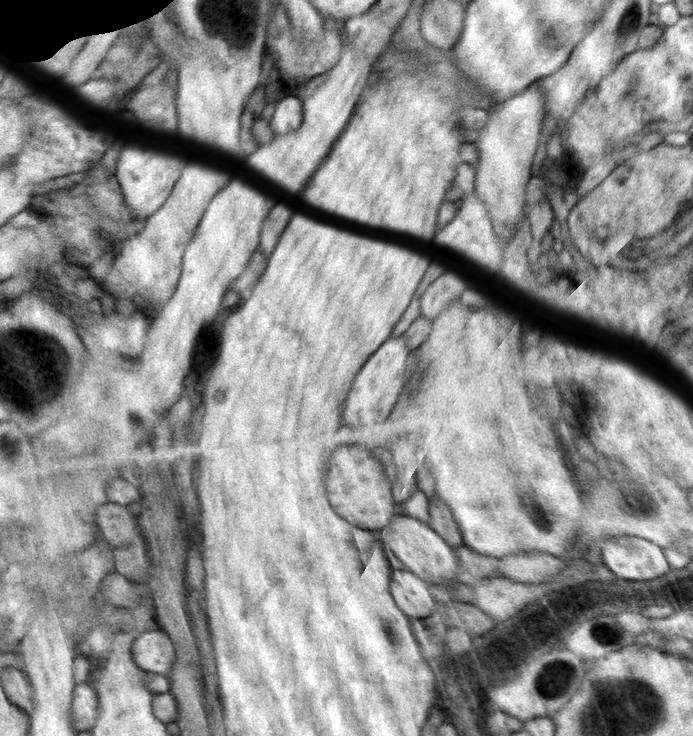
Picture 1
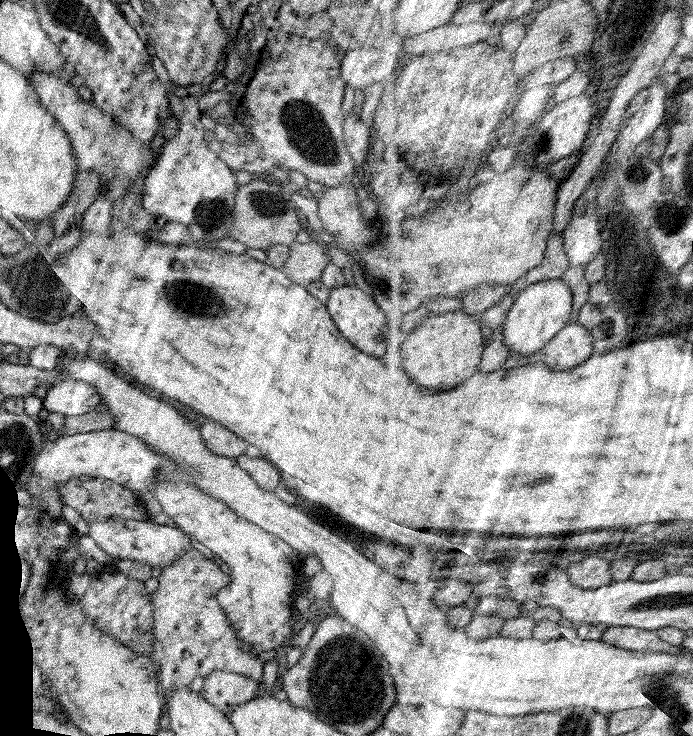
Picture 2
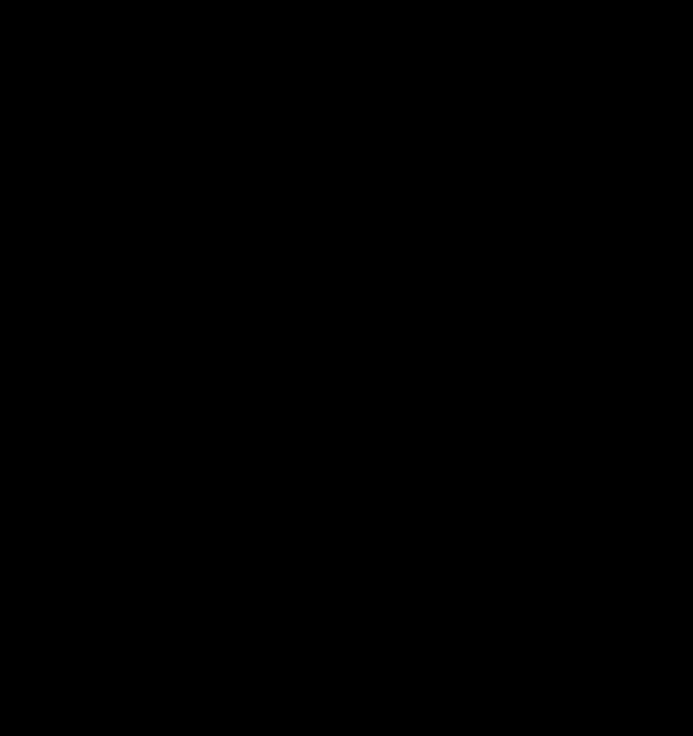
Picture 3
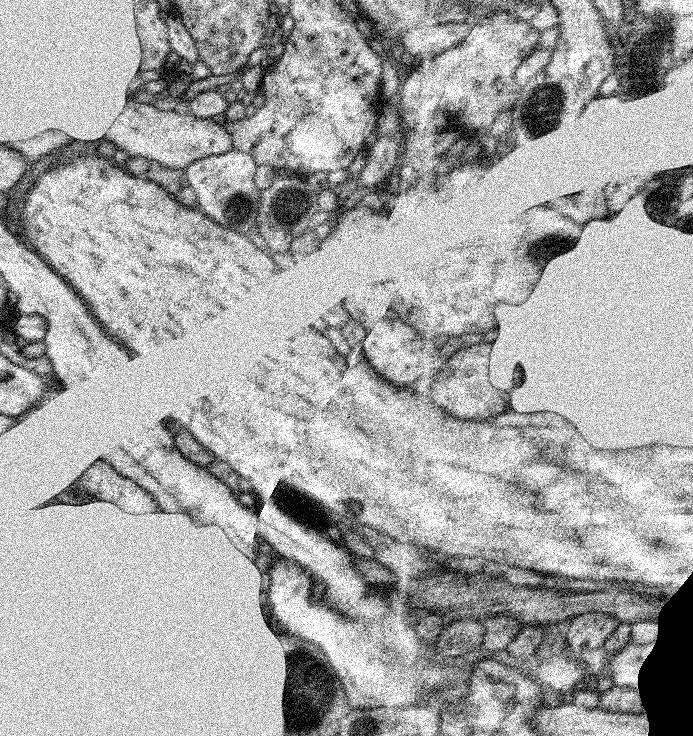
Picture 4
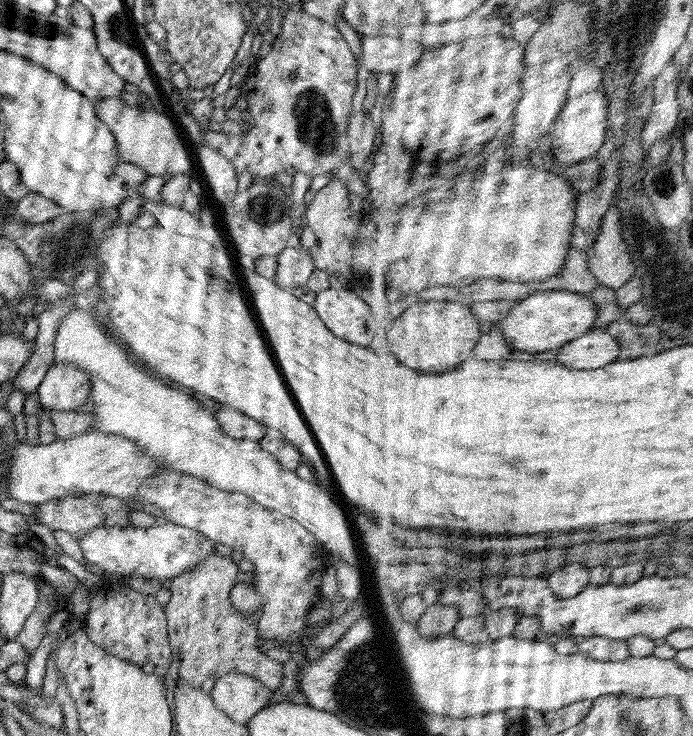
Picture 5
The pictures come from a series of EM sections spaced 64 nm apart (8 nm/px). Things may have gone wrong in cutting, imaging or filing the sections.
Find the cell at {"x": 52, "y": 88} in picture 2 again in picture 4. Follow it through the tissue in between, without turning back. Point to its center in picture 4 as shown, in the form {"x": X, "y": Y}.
{"x": 176, "y": 140}

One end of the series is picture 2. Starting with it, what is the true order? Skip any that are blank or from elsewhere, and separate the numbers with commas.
2, 5, 1, 4

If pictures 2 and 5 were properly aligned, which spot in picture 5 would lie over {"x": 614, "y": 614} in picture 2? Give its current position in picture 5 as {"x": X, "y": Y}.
{"x": 588, "y": 625}

